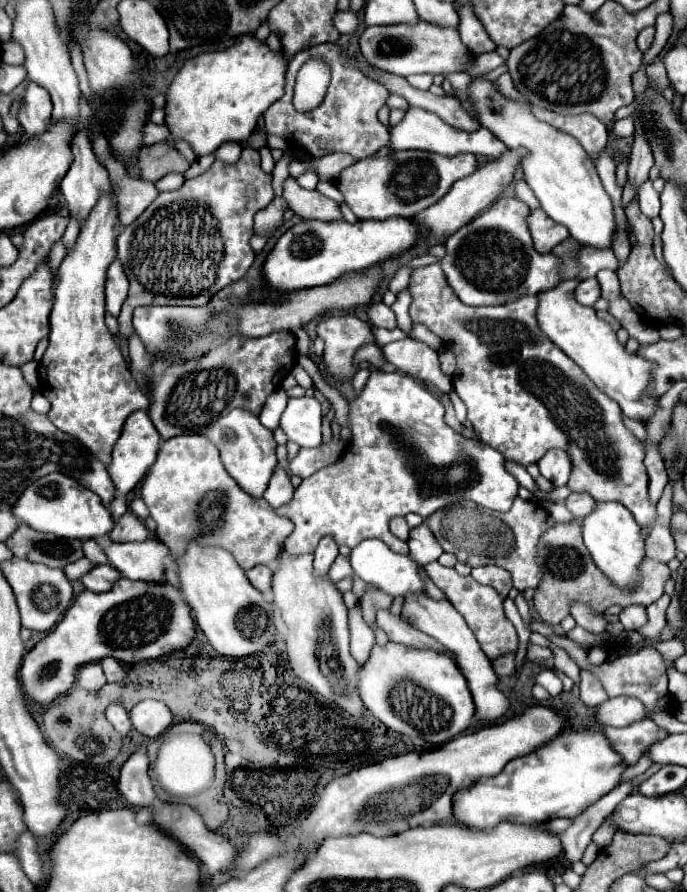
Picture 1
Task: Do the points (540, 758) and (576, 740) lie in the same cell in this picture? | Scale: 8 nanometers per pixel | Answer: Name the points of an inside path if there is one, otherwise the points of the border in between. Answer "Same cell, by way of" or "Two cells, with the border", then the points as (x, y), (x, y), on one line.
Same cell, by way of (557, 744)

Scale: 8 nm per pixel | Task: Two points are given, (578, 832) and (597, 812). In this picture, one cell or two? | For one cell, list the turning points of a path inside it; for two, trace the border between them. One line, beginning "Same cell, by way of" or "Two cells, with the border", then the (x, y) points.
Same cell, by way of (577, 830)

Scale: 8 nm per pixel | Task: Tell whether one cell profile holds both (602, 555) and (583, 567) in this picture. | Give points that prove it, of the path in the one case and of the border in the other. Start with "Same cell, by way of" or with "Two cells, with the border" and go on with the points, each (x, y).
Two cells, with the border (581, 521), (585, 547), (589, 550), (599, 571), (615, 587), (630, 592), (638, 589), (642, 581), (640, 566), (646, 558)

